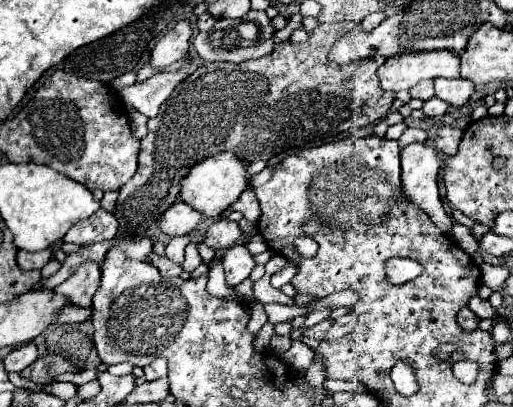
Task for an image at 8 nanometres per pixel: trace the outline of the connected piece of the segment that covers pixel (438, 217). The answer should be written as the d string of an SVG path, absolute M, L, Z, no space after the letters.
M409 144L401 150L401 192L403 192L403 198L409 204L413 204L415 208L423 210L433 220L433 224L439 226L447 234L447 232L451 232L453 220L447 216L447 212L441 204L441 198L439 198L439 190L437 190L437 174L439 174L441 164L443 164L441 156L429 144Z

